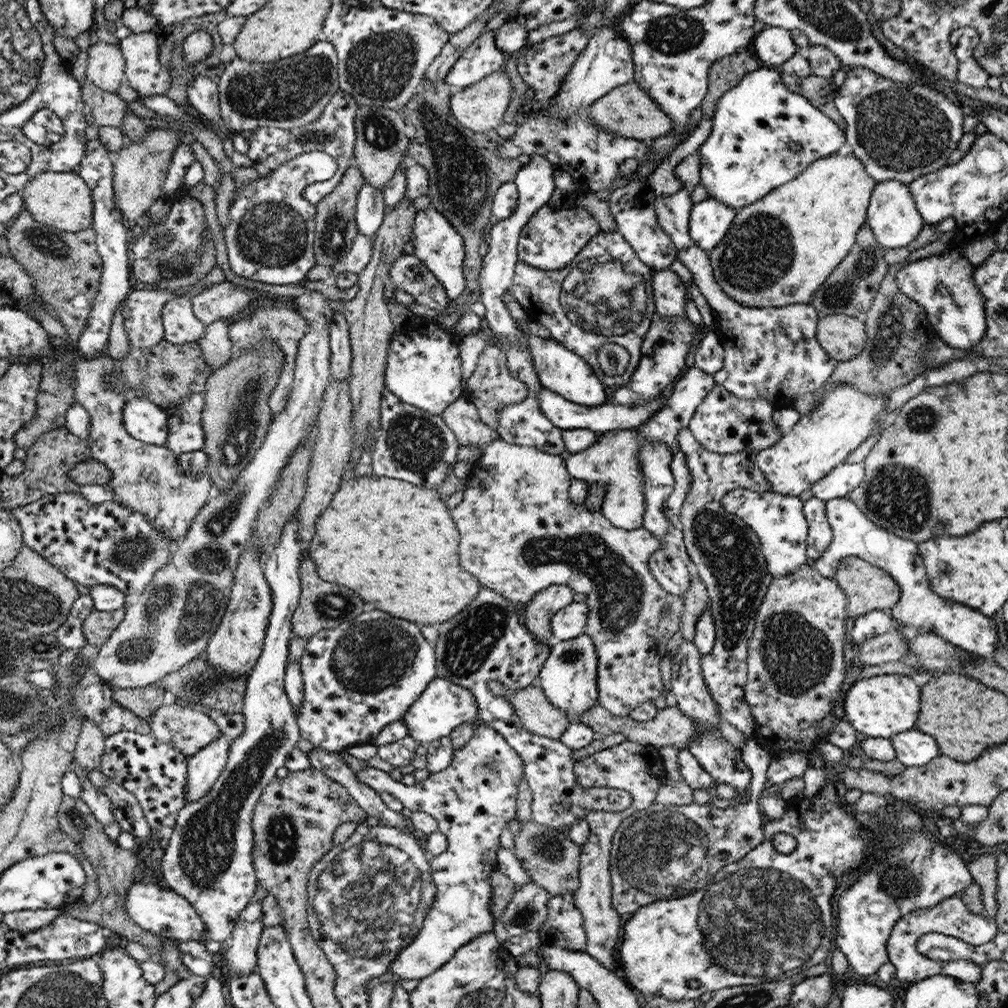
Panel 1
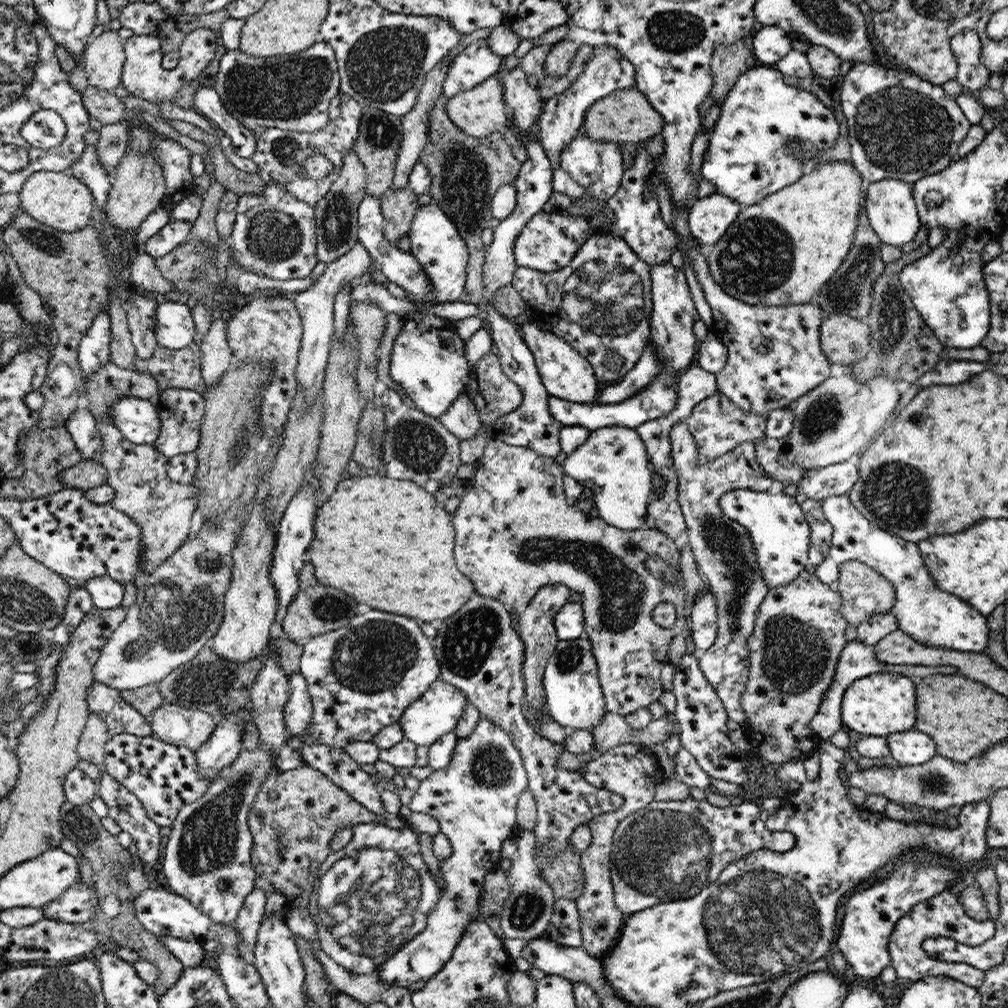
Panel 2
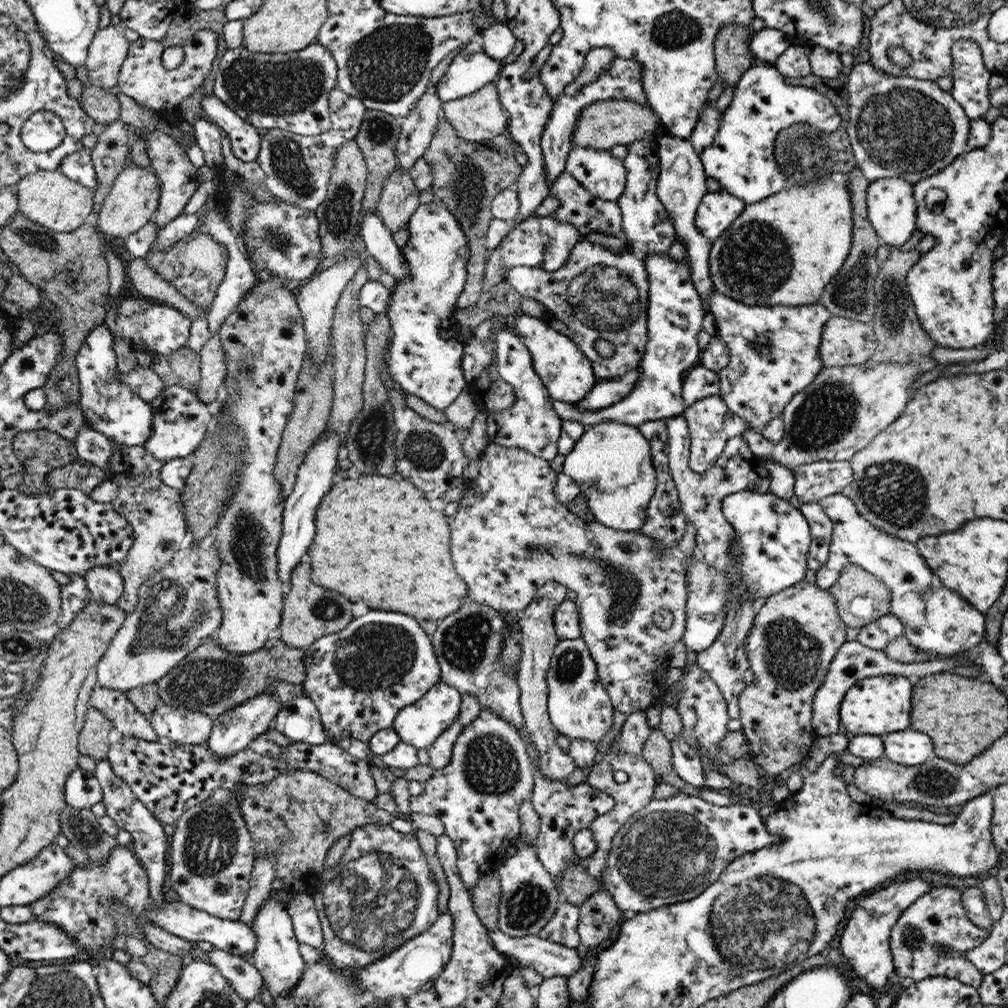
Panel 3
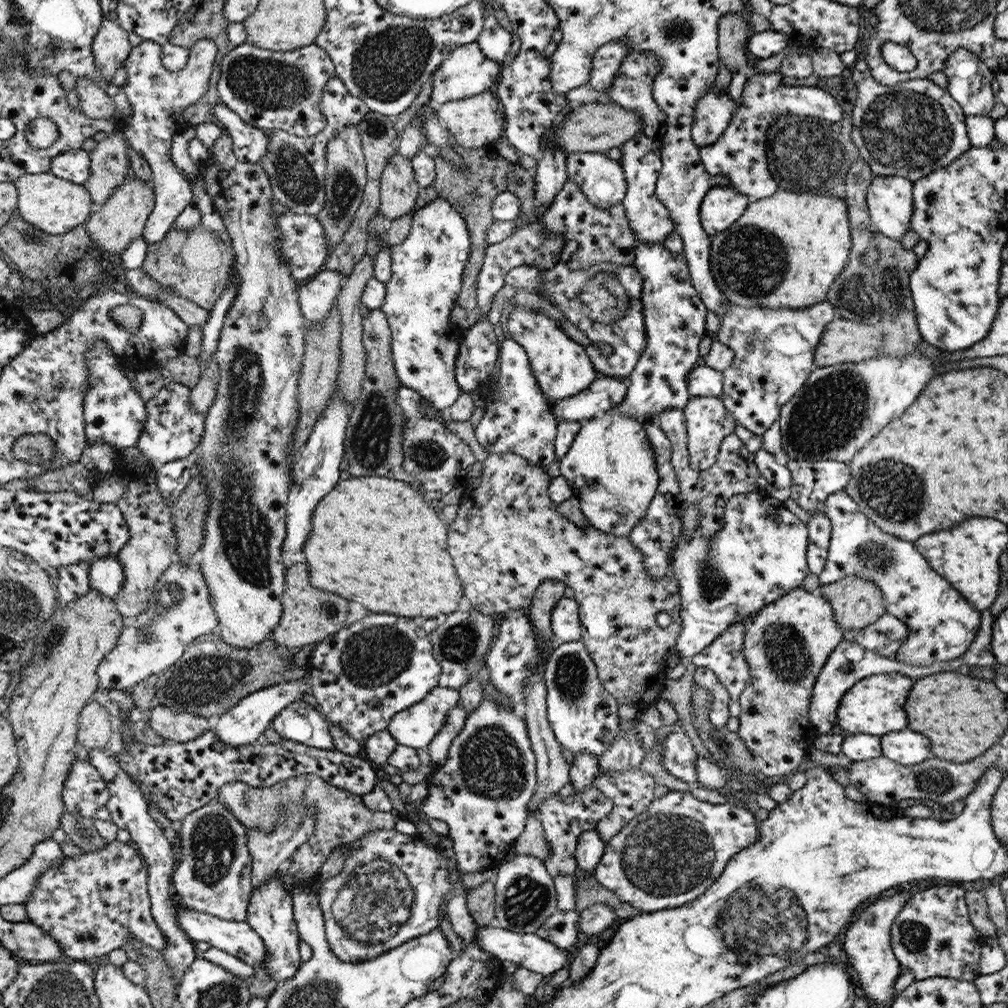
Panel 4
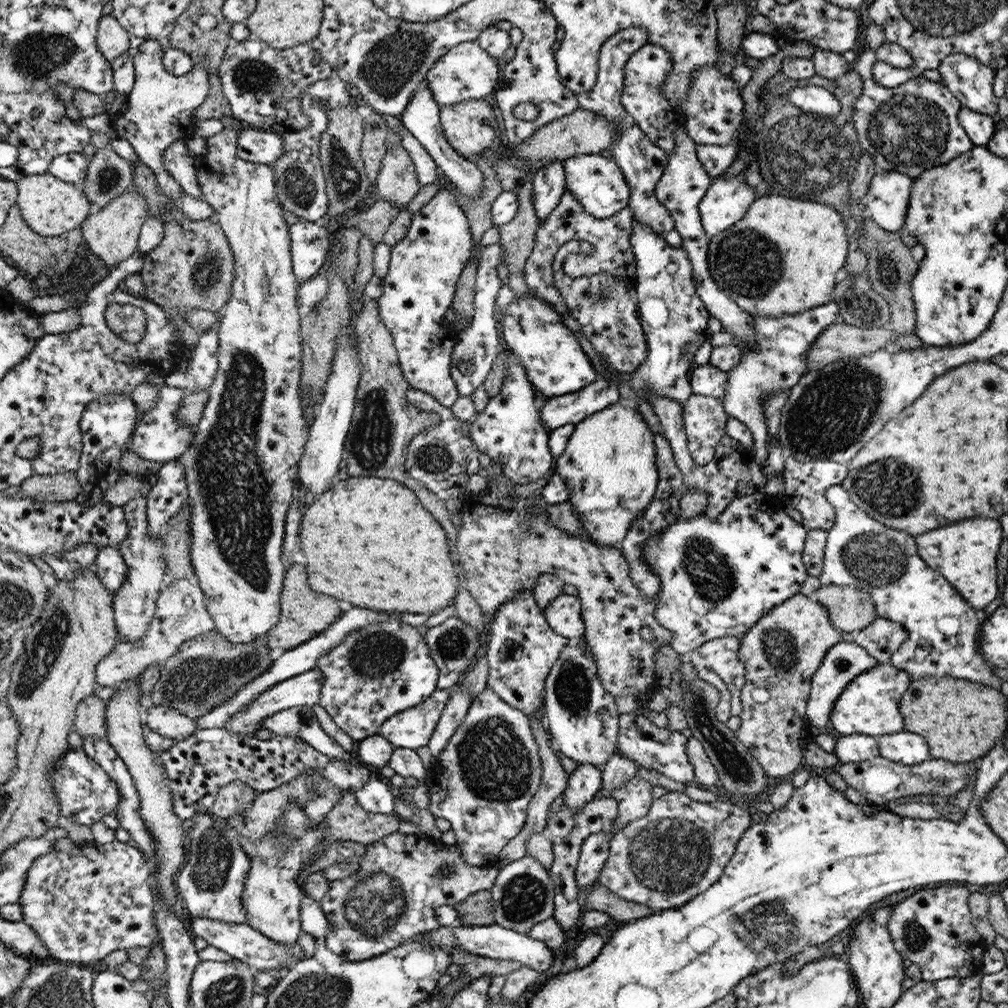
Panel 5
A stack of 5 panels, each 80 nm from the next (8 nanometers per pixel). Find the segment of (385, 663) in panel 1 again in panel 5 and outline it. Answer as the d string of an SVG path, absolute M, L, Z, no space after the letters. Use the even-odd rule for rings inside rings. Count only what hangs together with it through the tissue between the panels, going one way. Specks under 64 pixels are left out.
M388 618L380 623L372 623L352 631L340 645L322 655L314 668L323 672L320 706L338 727L356 741L377 735L382 724L398 712L422 704L437 688L439 669L430 657L430 649L423 637L424 630L406 623L400 618Z

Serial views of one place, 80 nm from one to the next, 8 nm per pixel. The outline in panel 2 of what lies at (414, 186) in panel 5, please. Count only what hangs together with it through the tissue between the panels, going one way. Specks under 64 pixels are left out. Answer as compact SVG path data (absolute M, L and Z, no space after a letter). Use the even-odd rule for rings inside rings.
M409 187L386 191L381 197L381 213L384 217L384 238L397 246L400 238L408 235L409 228L419 209L418 195Z

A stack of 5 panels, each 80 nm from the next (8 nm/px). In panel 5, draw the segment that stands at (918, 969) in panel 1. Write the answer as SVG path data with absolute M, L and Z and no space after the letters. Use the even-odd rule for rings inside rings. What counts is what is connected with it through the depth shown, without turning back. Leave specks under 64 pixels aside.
M941 886L916 891L910 897L897 903L891 910L887 924L894 948L903 956L907 964L916 963L922 971L922 980L934 981L945 978L964 978L980 972L985 952L990 943L982 938L971 921L969 894L963 886Z

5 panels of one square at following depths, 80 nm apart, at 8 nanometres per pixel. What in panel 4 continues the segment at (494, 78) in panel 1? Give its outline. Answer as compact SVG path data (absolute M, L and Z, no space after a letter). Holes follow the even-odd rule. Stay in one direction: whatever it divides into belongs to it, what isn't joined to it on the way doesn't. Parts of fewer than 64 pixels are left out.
M491 88L482 94L437 106L437 115L446 122L447 131L464 149L480 149L501 138L506 118Z

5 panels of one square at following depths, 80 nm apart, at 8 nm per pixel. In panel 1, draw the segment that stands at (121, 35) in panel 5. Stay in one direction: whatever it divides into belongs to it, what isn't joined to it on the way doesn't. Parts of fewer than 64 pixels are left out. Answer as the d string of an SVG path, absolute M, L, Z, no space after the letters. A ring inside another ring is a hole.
M98 41L87 49L87 80L102 90L116 93L125 78L125 58L120 45Z

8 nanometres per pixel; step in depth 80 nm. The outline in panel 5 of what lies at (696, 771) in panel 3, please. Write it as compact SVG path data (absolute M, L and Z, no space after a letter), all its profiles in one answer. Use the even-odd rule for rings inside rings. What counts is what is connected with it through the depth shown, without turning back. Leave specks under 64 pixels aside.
M643 707L630 712L630 714L619 714L619 728L617 738L617 752L619 754L631 758L639 768L656 770L676 782L695 783L693 764L685 751L685 744L689 738L685 735L658 728L644 716Z

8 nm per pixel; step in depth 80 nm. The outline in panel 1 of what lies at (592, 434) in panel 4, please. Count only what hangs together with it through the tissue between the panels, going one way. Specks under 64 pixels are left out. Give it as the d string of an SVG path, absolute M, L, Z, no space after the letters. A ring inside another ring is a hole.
M613 430L599 433L596 442L582 452L570 455L565 460L565 465L573 479L587 482L590 486L605 486L601 510L616 528L631 531L644 526L645 498L637 431Z

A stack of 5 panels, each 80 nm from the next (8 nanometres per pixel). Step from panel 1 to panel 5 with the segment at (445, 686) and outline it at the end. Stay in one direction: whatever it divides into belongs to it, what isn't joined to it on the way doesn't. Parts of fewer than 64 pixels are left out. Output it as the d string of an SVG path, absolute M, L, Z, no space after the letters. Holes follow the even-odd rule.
M437 689L422 704L390 716L377 735L382 734L394 748L415 750L428 745L450 695L448 689Z

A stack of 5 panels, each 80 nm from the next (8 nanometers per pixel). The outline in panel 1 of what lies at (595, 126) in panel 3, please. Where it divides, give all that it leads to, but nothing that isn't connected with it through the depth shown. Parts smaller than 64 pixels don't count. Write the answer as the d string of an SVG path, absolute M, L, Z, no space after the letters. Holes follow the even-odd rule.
M634 80L613 88L608 94L590 105L585 112L589 114L590 121L598 124L602 131L614 133L618 137L644 141L668 135L672 130L670 117L650 99L649 94L646 94Z

